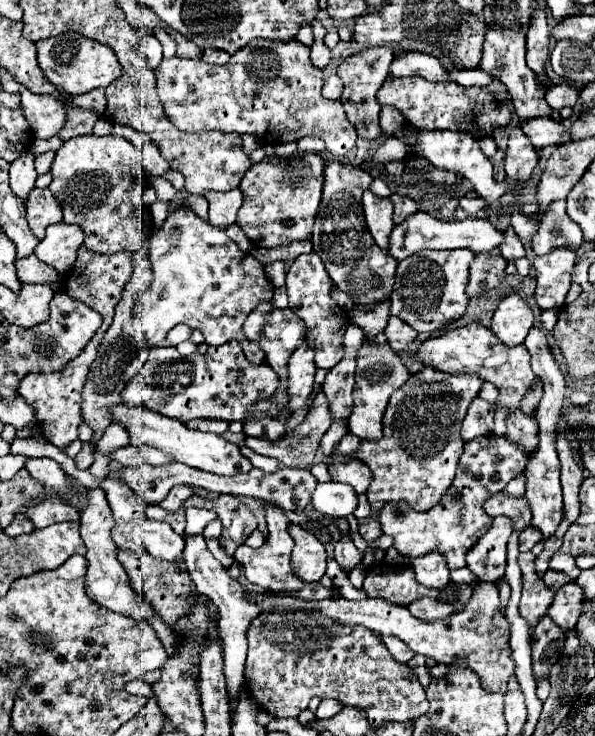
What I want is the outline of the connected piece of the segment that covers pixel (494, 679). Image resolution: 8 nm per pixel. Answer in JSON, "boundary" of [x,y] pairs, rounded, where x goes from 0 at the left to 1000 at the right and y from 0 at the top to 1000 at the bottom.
{"boundary":[[[810,792],[797,800],[793,814],[787,825],[773,833],[756,836],[756,841],[733,841],[729,846],[709,846],[706,841],[692,838],[682,825],[662,822],[645,814],[608,814],[608,817],[585,817],[578,811],[565,814],[538,814],[538,817],[518,817],[501,814],[491,808],[464,808],[464,806],[427,806],[413,803],[413,814],[427,822],[434,822],[437,830],[457,830],[457,827],[481,827],[481,830],[528,830],[538,836],[548,836],[561,841],[565,846],[588,846],[588,849],[608,849],[635,863],[662,863],[676,868],[696,887],[706,887],[713,893],[723,893],[736,901],[750,904],[776,904],[800,912],[810,923],[810,931],[820,939],[850,939],[850,925],[864,914],[864,898],[857,893],[857,876],[854,876],[854,844],[842,833],[842,819],[837,814],[837,800],[830,800],[827,792]]]}

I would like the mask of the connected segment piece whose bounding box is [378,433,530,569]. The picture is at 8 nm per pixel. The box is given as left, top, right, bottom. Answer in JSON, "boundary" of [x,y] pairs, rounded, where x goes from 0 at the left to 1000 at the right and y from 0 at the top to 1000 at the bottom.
{"boundary":[[[827,588],[810,591],[810,596],[780,602],[780,615],[773,621],[766,648],[760,654],[760,662],[743,673],[739,683],[733,683],[723,694],[696,694],[686,683],[676,681],[649,683],[635,697],[642,724],[662,732],[659,743],[679,757],[699,760],[723,749],[736,749],[746,754],[753,773],[783,770],[780,754],[824,719],[827,711],[813,694],[817,678],[847,667],[850,656],[881,640],[887,621],[891,618],[884,610],[857,599],[850,591],[837,594]]]}

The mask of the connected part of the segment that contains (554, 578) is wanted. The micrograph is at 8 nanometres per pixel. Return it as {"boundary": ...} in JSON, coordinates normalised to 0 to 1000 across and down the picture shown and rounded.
{"boundary":[[[924,776],[924,779],[918,779],[918,781],[914,781],[914,789],[918,789],[918,795],[921,795],[921,798],[934,800],[934,798],[945,798],[945,795],[951,795],[951,792],[958,789],[958,784],[955,784],[948,776],[941,776],[941,779],[934,779],[934,776]]]}

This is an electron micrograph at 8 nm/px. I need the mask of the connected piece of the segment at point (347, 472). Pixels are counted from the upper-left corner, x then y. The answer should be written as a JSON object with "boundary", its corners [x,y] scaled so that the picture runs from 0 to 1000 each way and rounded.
{"boundary":[[[582,588],[578,596],[565,605],[565,613],[551,621],[551,640],[561,654],[578,654],[595,662],[598,670],[612,670],[622,659],[625,643],[595,615],[605,607],[605,596],[592,588]]]}

